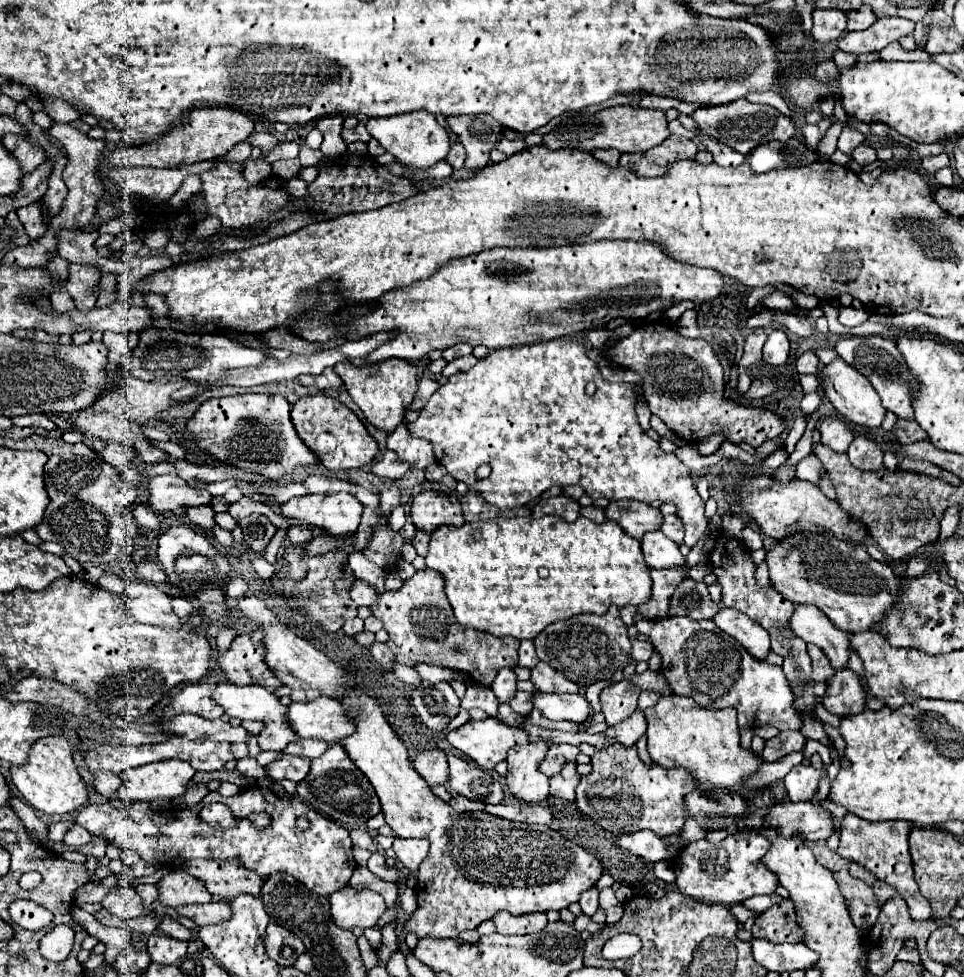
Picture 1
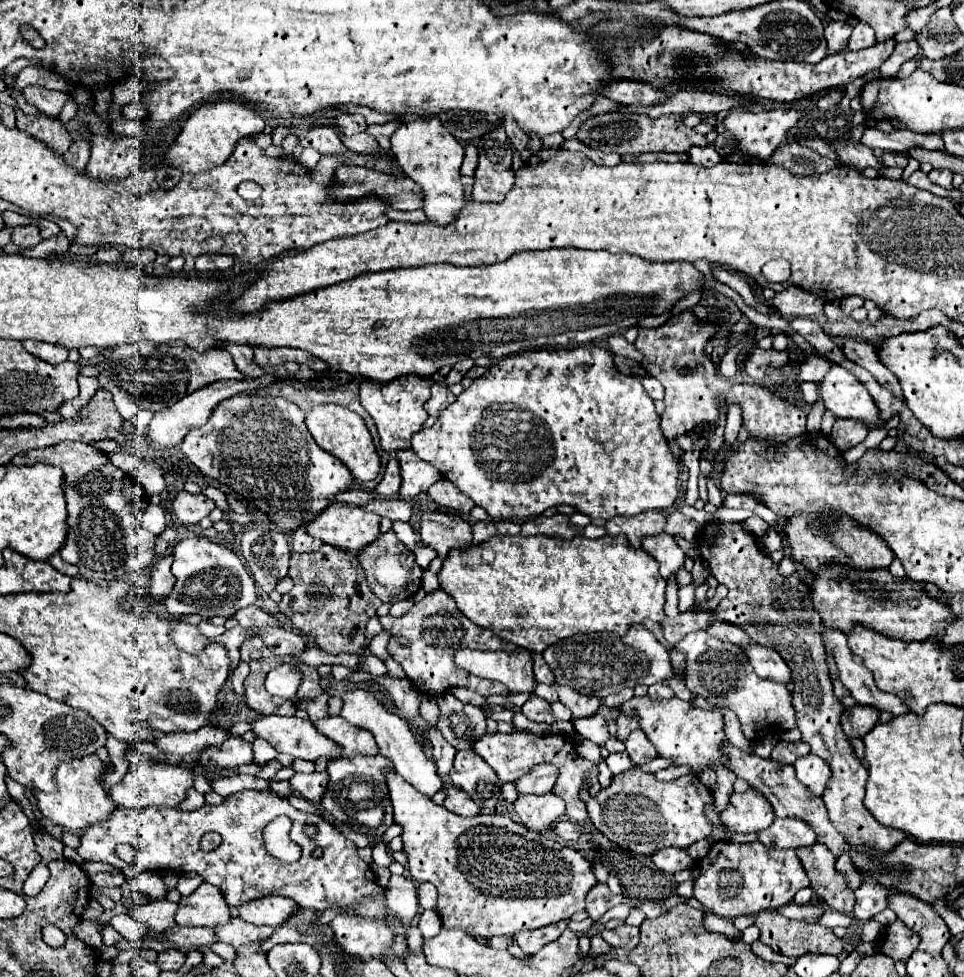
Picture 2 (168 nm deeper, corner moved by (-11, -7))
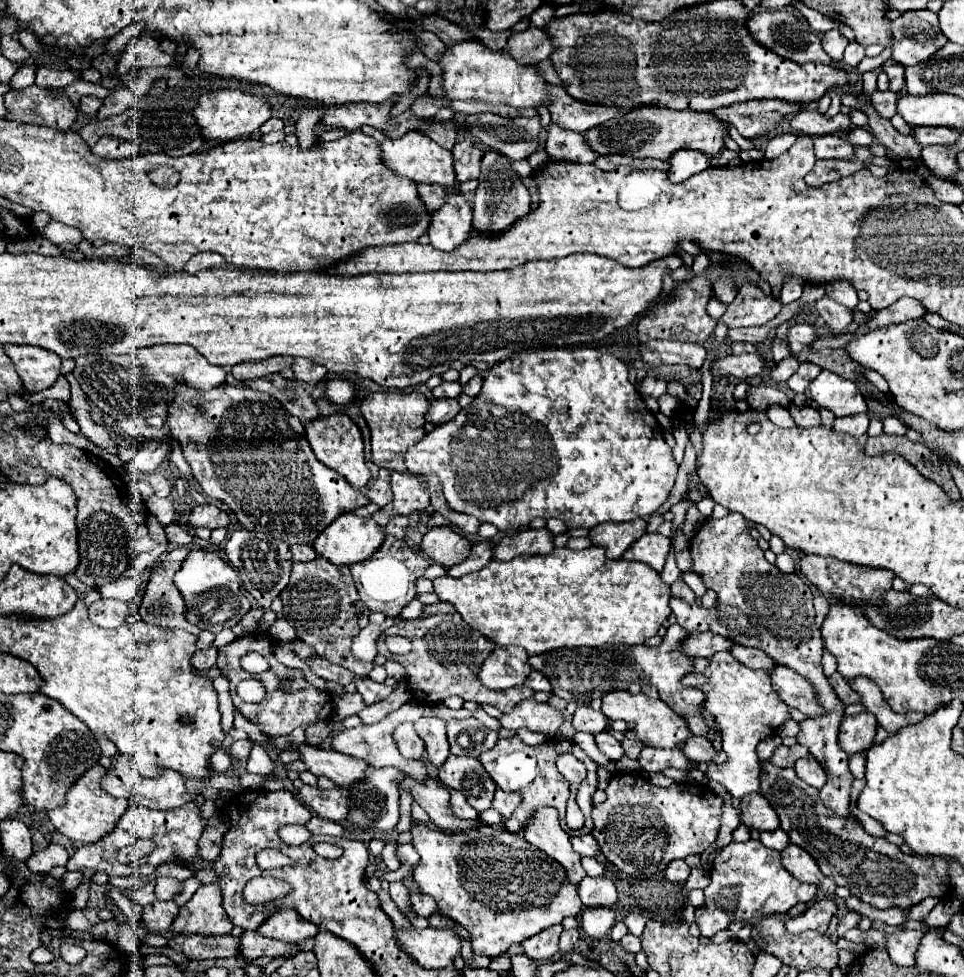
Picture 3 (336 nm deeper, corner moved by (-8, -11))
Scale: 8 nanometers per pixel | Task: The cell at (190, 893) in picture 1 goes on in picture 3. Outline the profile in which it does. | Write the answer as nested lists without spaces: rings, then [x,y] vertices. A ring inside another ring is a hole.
[[[202,885],[194,897],[180,907],[172,923],[172,931],[186,935],[230,935],[232,921],[222,907],[222,891],[218,885]]]

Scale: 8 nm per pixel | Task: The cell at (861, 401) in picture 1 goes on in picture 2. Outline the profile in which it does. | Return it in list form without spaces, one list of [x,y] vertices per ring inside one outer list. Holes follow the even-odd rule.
[[[833,363],[825,379],[819,383],[819,393],[825,407],[835,417],[857,419],[869,427],[885,425],[885,419],[881,417],[881,411],[867,387],[841,365]]]

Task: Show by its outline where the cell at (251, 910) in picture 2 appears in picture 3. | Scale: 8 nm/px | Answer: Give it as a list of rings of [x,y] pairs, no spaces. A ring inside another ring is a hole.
[[[276,911],[274,915],[270,915],[266,919],[266,923],[258,929],[258,933],[262,933],[264,937],[270,939],[278,939],[284,943],[298,943],[302,939],[310,939],[318,935],[318,925],[302,919],[298,913],[294,911]]]

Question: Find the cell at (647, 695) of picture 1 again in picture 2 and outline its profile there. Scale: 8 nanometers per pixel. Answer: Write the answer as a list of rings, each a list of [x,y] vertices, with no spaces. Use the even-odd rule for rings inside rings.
[[[657,683],[657,685],[651,685],[651,687],[649,687],[647,697],[649,697],[649,699],[669,699],[669,697],[673,697],[673,691],[671,691],[667,685]]]

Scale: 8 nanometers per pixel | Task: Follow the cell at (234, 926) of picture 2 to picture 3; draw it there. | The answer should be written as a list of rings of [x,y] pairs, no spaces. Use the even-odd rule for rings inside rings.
[[[248,931],[240,937],[242,943],[242,955],[250,961],[256,961],[260,957],[284,957],[290,959],[294,955],[300,953],[298,945],[290,945],[290,943],[282,943],[276,939],[268,939],[264,935],[260,935],[258,931]]]

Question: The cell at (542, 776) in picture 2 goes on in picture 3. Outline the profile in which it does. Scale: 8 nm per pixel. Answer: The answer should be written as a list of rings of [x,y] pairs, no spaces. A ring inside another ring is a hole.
[[[496,789],[494,799],[492,799],[492,807],[494,807],[504,819],[508,819],[508,817],[514,813],[514,809],[518,807],[518,803],[520,803],[518,795],[506,793],[506,791],[502,791],[502,789]]]

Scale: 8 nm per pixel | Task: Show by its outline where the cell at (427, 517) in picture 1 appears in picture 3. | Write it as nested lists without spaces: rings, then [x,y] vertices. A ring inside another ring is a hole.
[[[434,527],[424,535],[422,553],[442,567],[452,567],[468,559],[472,543],[450,527]]]

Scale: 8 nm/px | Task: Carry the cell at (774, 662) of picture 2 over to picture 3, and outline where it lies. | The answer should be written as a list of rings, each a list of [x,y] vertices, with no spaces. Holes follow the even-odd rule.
[[[778,665],[772,669],[770,677],[774,691],[788,707],[798,709],[806,717],[820,717],[824,713],[824,707],[820,707],[818,693],[812,683],[796,671],[790,671],[790,667]]]

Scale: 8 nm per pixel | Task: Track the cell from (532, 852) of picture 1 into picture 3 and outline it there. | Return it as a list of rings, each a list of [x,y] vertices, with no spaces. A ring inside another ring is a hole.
[[[416,825],[412,829],[412,845],[420,855],[420,863],[412,873],[414,881],[422,893],[434,897],[442,915],[460,923],[470,933],[472,951],[476,955],[498,957],[506,953],[510,945],[522,943],[546,927],[562,923],[564,917],[578,917],[582,913],[582,903],[576,893],[578,887],[570,887],[570,883],[566,883],[566,871],[562,871],[562,867],[542,851],[526,843],[522,835],[506,833],[506,829],[494,829],[490,825],[462,835],[442,835],[442,831]]]

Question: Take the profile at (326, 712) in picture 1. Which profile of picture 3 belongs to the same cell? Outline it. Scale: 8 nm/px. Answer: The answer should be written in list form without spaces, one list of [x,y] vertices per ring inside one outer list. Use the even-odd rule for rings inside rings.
[[[406,703],[404,707],[400,707],[398,711],[390,713],[382,723],[376,723],[376,725],[360,725],[360,727],[354,727],[354,729],[344,729],[342,733],[338,733],[332,741],[332,749],[334,751],[340,751],[344,755],[350,755],[350,757],[356,757],[356,759],[362,759],[366,761],[368,765],[372,767],[396,767],[400,769],[402,773],[410,775],[416,783],[424,783],[426,781],[426,775],[428,775],[428,767],[422,763],[422,761],[410,761],[410,759],[404,759],[398,749],[396,749],[396,743],[392,739],[392,731],[404,723],[404,721],[416,721],[424,711],[424,705],[422,703]]]

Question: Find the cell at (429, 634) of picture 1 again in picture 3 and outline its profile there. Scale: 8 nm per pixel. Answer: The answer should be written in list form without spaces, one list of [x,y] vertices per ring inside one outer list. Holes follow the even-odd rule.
[[[440,603],[440,607],[436,607],[436,609],[432,607],[430,611],[432,611],[430,615],[422,615],[418,619],[392,625],[378,639],[378,651],[386,659],[396,659],[404,665],[404,669],[408,673],[408,687],[410,687],[412,699],[420,701],[422,705],[432,705],[432,703],[444,701],[446,697],[458,695],[464,701],[488,703],[488,705],[494,705],[496,709],[500,709],[502,713],[506,713],[506,711],[512,711],[514,705],[518,705],[520,701],[534,697],[534,691],[526,685],[518,685],[518,687],[506,689],[506,691],[492,691],[492,689],[484,687],[478,681],[478,671],[480,671],[486,655],[490,655],[490,651],[494,649],[494,643],[490,639],[486,639],[480,631],[474,631],[466,623],[462,623],[462,617],[456,613],[456,609],[450,603]],[[388,635],[406,637],[412,643],[412,651],[402,657],[392,655],[390,651],[386,651],[386,645],[384,645],[384,639]]]

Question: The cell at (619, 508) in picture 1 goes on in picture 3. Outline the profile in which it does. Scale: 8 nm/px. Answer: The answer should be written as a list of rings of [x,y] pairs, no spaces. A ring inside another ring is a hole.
[[[634,519],[630,523],[600,523],[590,529],[592,545],[606,549],[608,559],[620,559],[622,553],[646,531],[644,519]]]

